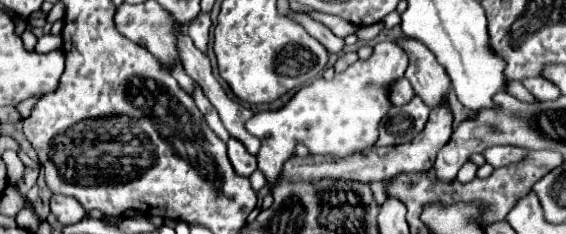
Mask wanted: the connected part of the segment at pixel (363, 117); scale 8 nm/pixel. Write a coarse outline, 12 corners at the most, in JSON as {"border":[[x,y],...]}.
{"border":[[378,42],[332,80],[244,126],[276,184],[304,144],[338,158],[372,148],[406,52]]}

